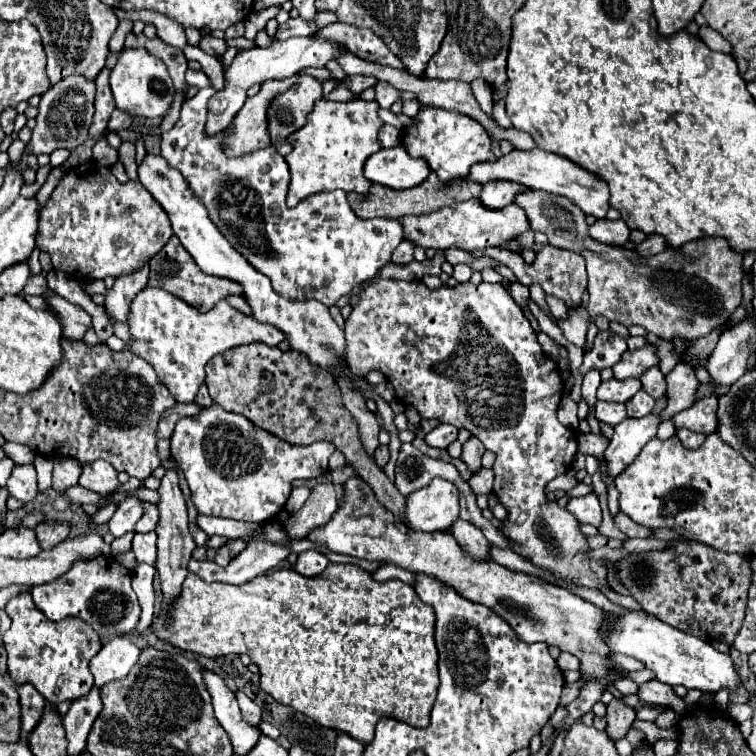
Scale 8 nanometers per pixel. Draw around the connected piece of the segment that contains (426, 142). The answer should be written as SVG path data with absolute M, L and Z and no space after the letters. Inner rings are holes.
M424 106L418 110L414 124L402 130L402 144L412 158L424 158L440 180L456 180L460 176L468 176L472 164L494 160L494 154L490 152L490 138L480 122L456 110L436 106Z

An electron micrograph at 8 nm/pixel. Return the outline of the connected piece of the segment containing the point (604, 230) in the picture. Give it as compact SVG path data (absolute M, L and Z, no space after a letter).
M596 220L590 228L588 228L588 236L602 242L602 244L614 244L614 246L622 246L624 242L628 242L628 226L624 224L624 220Z

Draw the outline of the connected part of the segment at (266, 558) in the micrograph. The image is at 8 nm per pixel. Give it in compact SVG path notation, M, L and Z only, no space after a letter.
M248 540L248 546L236 556L226 568L216 562L198 562L190 560L188 570L198 574L204 582L228 582L228 584L244 584L268 570L276 568L290 554L290 546L272 544L266 540Z

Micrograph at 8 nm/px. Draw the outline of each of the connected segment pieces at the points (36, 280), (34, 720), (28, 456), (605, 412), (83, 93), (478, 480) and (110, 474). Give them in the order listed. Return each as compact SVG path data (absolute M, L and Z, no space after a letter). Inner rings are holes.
M38 274L29 278L26 286L24 287L23 291L20 293L19 296L23 297L27 294L42 296L45 294L47 289L48 285L46 278L43 275Z
M24 686L18 688L18 692L20 692L20 706L22 706L22 730L24 734L28 734L38 726L46 704L44 698L34 688Z
M6 442L2 448L4 448L6 456L14 460L14 464L32 464L34 462L34 452L28 446L22 446L16 442Z
M596 402L596 418L604 424L616 426L626 418L626 406L618 402Z
M72 76L52 86L46 94L42 94L38 116L36 116L36 128L32 130L32 140L26 146L24 158L30 152L36 156L52 154L56 148L74 150L76 146L84 144L84 140L88 138L88 126L94 114L94 92L96 92L94 82L88 82L82 76Z
M482 467L478 472L472 475L468 483L476 495L489 495L493 490L493 481L493 470L491 468Z
M104 460L84 464L78 484L82 488L88 488L88 490L98 492L98 494L110 494L110 492L114 492L116 486L120 486L118 472Z

